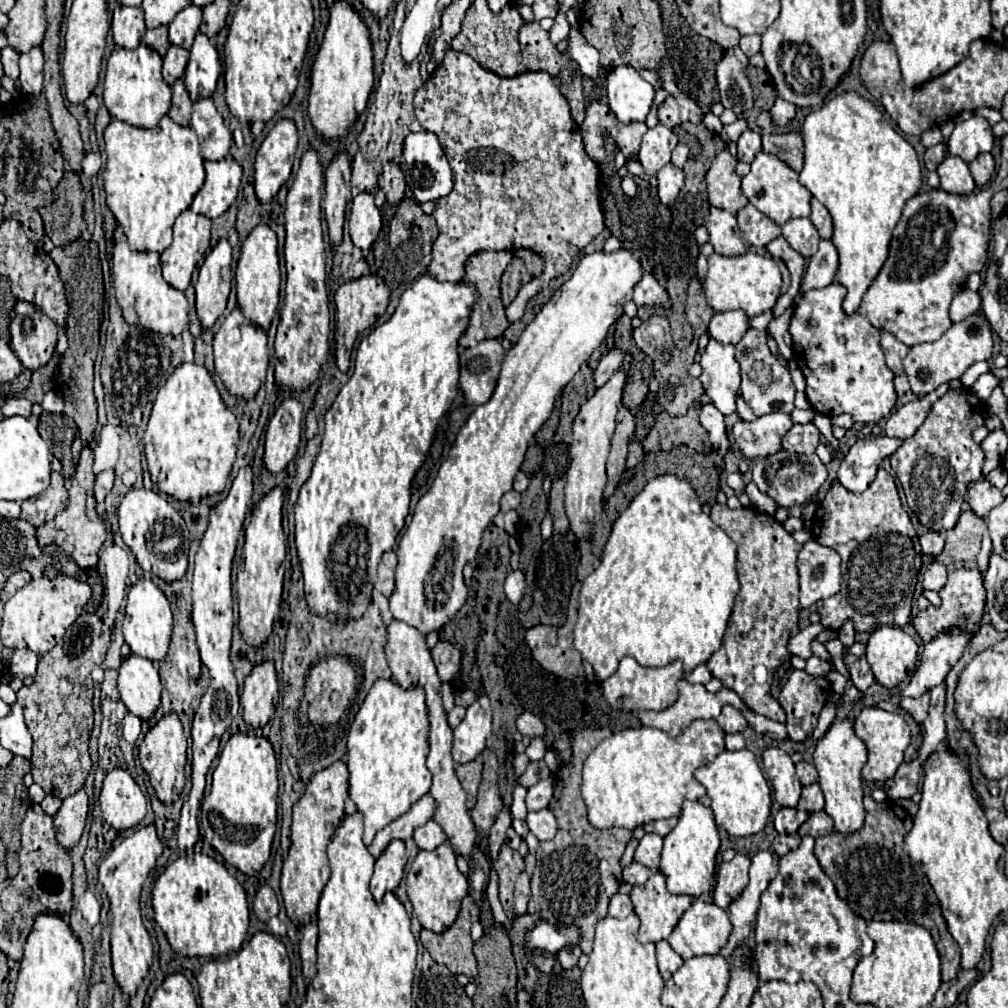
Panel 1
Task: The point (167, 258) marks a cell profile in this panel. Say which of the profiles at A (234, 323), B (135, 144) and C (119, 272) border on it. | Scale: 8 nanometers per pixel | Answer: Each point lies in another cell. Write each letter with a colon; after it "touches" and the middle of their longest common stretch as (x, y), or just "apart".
A: apart
B: touches (172, 228)
C: touches (165, 279)

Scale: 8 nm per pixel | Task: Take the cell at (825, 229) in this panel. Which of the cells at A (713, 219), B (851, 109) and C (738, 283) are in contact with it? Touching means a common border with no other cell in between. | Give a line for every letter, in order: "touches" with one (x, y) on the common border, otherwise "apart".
A: apart
B: touches (828, 213)
C: apart

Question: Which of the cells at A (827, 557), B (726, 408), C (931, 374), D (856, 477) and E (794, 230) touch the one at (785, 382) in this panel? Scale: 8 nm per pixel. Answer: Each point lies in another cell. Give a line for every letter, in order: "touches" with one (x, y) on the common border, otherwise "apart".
A: apart
B: touches (738, 367)
C: apart
D: apart
E: apart

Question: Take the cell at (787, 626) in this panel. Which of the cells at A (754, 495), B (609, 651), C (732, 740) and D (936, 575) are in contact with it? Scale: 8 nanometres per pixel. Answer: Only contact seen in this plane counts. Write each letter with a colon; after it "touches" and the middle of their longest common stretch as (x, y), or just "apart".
A: touches (761, 511)
B: touches (737, 578)
C: apart
D: apart

